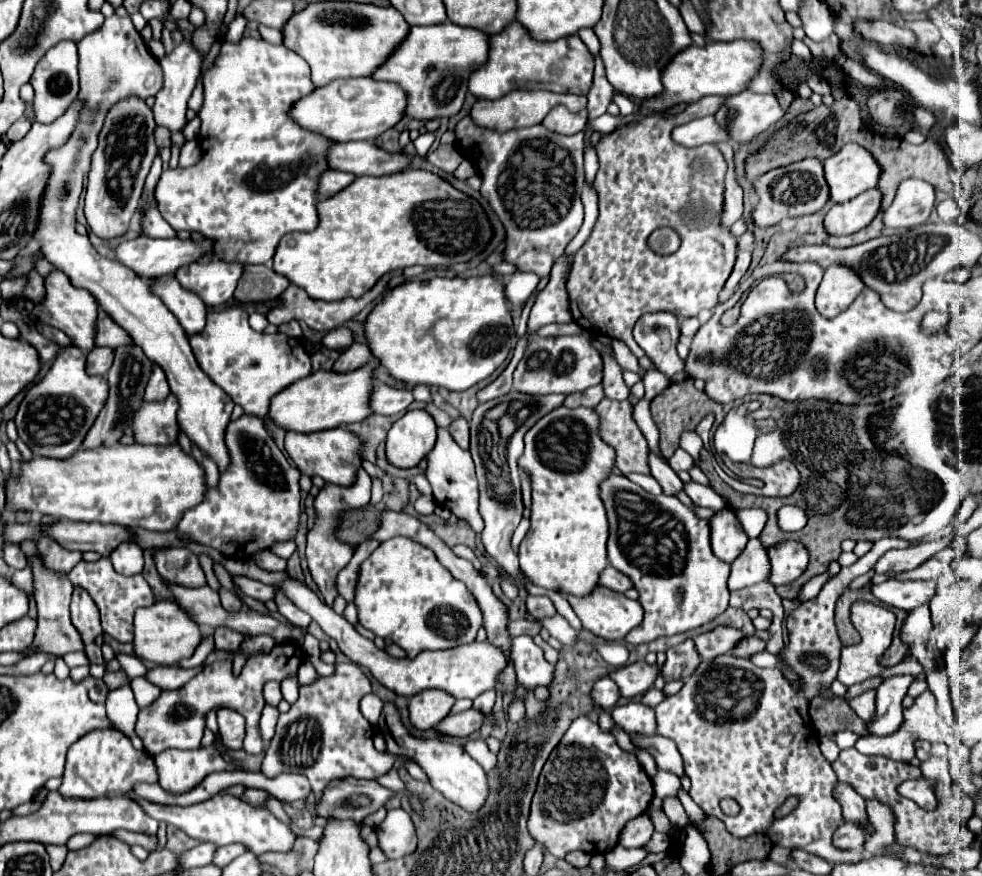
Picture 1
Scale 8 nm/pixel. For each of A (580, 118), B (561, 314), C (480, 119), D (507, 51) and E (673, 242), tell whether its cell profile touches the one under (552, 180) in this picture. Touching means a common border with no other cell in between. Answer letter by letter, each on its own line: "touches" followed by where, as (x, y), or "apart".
A: touches (559, 133)
B: touches (554, 262)
C: touches (498, 130)
D: apart
E: apart

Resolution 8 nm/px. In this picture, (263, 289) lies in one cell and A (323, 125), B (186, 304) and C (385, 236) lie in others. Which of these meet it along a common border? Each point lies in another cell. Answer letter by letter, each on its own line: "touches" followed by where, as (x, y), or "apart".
A: apart
B: apart
C: touches (280, 273)

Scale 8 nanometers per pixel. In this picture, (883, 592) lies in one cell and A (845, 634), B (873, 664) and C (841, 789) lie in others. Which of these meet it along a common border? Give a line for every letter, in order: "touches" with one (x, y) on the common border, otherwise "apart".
A: touches (872, 594)
B: touches (883, 605)
C: apart

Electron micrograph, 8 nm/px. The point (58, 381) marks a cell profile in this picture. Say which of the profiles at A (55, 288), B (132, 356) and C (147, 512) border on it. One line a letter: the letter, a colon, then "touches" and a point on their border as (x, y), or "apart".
A: touches (79, 348)
B: touches (99, 411)
C: touches (58, 458)

